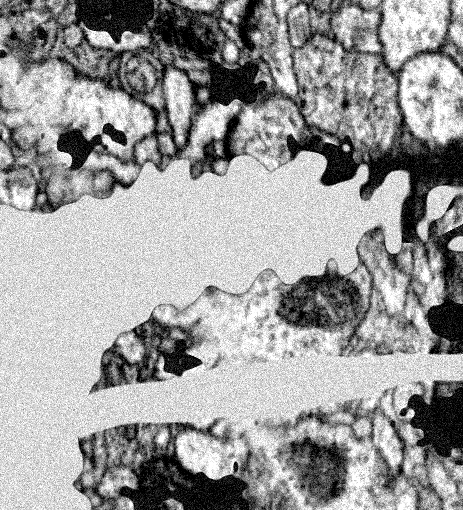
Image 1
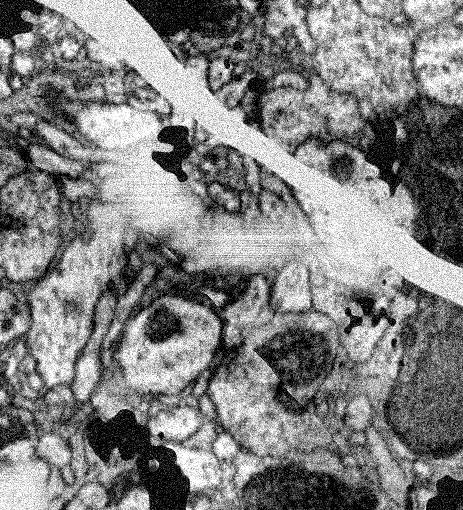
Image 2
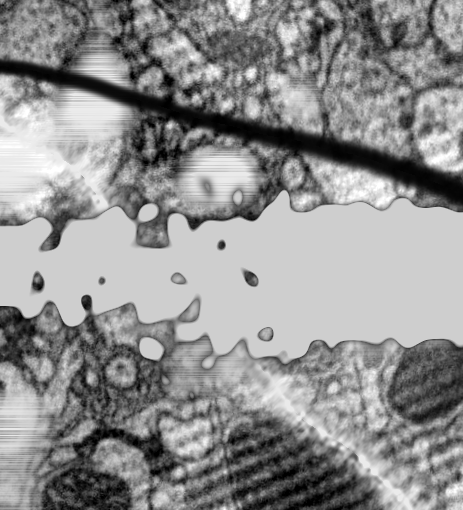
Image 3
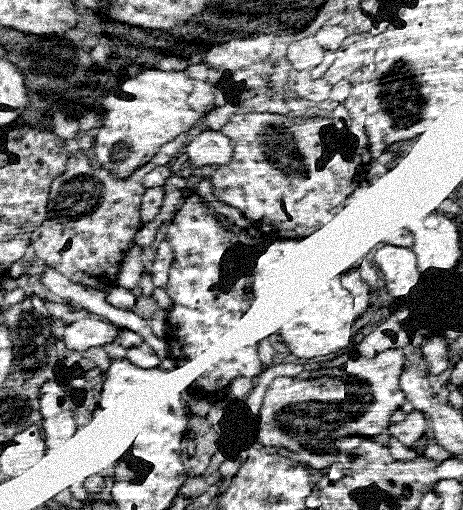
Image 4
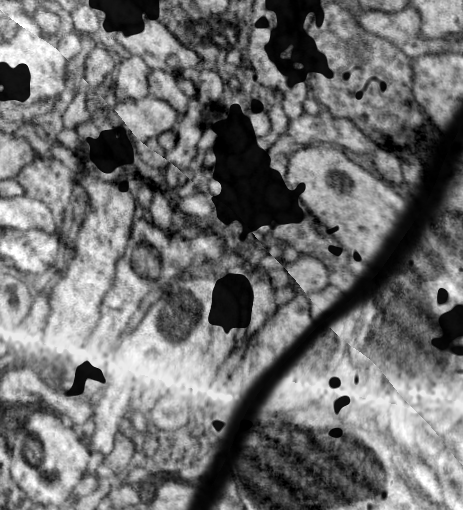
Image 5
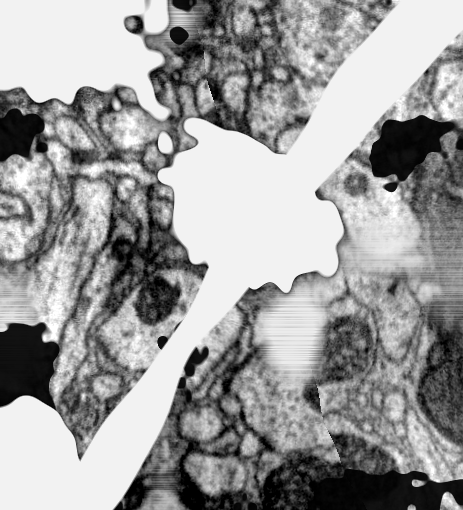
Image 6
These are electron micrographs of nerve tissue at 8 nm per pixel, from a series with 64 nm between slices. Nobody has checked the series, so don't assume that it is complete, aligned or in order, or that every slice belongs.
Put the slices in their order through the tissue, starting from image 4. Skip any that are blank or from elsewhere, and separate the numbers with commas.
4, 1, 2, 6, 5, 3

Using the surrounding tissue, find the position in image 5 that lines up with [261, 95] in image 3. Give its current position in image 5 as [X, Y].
[244, 72]

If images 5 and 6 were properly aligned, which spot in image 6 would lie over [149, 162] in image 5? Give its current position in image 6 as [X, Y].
[126, 149]

